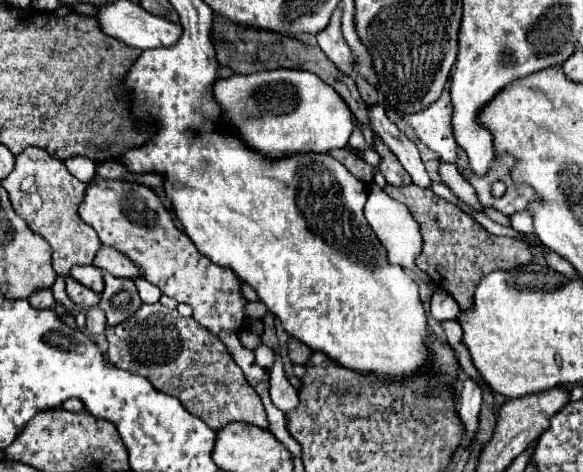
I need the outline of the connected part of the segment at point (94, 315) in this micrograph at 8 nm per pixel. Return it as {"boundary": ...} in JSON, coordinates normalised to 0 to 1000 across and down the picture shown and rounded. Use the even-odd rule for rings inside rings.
{"boundary":[[[168,648],[148,657],[148,703],[154,703],[154,708],[175,708],[178,699],[182,699],[178,661]]]}

